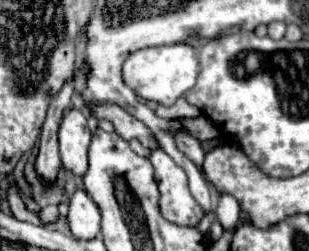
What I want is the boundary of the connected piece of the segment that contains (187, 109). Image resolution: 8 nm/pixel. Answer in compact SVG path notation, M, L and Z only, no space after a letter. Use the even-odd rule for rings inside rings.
M180 98L180 100L176 100L176 104L172 104L172 106L158 106L156 108L156 114L160 116L160 118L198 118L202 112L196 108L196 106L192 106L192 104L188 104L184 98Z

